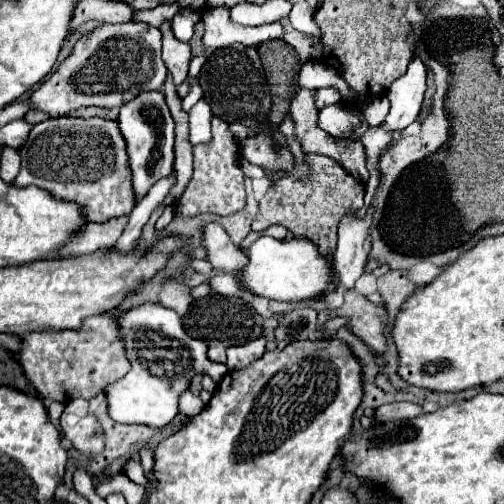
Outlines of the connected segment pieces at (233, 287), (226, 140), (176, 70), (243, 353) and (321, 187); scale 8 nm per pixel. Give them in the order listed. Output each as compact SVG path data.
M224 272L224 274L214 274L212 278L206 280L206 284L210 286L212 294L222 294L222 296L242 296L244 288L240 286L238 278Z
M220 118L212 120L212 140L194 146L194 176L180 196L176 208L184 216L194 216L200 212L214 212L218 216L228 216L244 208L244 174L238 168L238 144L228 130L228 124Z
M164 22L160 28L162 36L164 36L164 44L162 44L162 60L166 64L166 68L170 70L174 84L180 86L186 76L188 76L188 64L190 64L190 46L184 42L178 42L172 32L170 32L170 22Z
M258 338L258 340L252 340L244 346L234 346L228 350L228 370L242 370L246 364L252 364L254 360L258 360L262 354L264 354L264 344L266 340L264 338Z
M306 154L306 162L312 168L306 178L282 176L272 182L270 190L260 200L258 214L252 222L252 230L264 230L272 224L288 228L294 238L308 238L318 246L318 252L326 258L336 250L338 224L346 214L352 214L364 204L364 184L348 174L336 160L318 154Z

